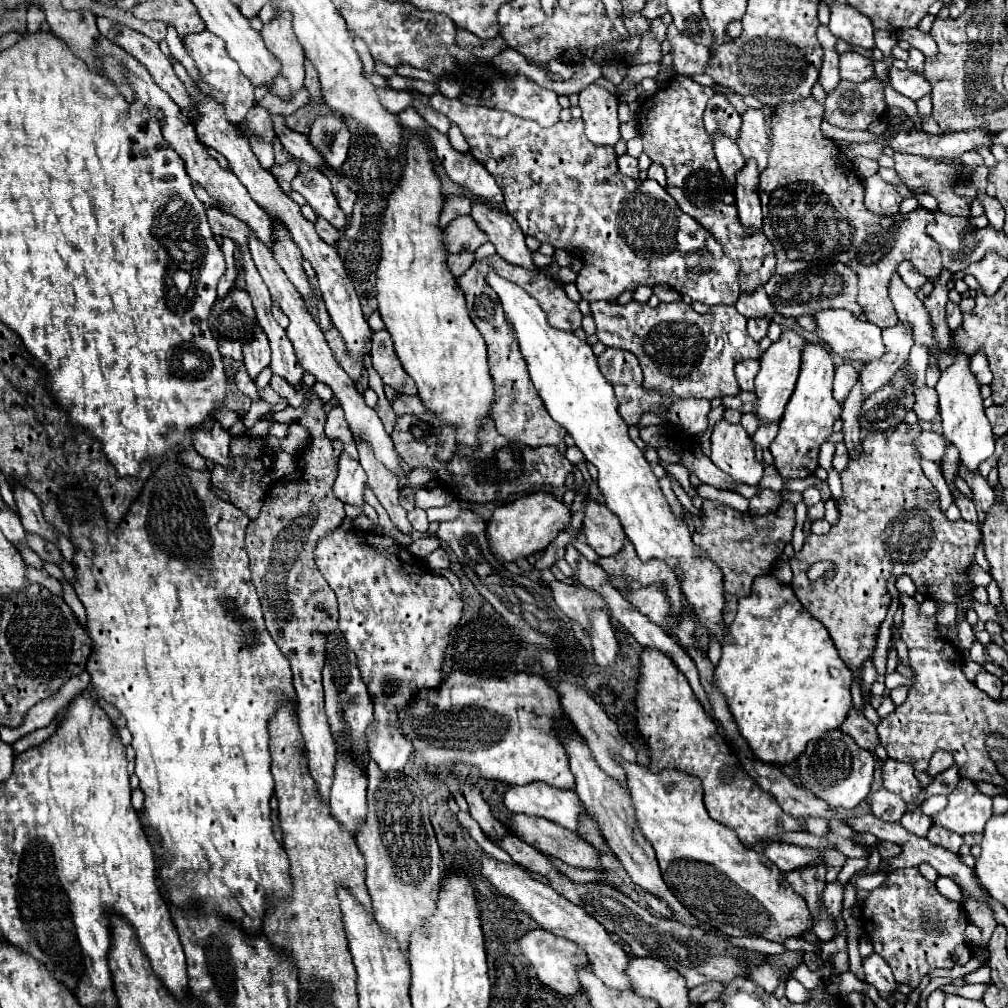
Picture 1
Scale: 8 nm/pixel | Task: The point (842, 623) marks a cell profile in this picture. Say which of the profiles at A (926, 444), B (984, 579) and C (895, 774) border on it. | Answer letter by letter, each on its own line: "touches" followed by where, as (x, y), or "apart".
A: touches (914, 445)
B: touches (967, 570)
C: apart

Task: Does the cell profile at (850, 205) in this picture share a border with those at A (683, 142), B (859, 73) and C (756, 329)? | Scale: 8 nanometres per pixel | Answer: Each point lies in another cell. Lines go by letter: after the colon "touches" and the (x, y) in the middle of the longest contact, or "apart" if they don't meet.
A: touches (773, 248)
B: apart
C: apart

